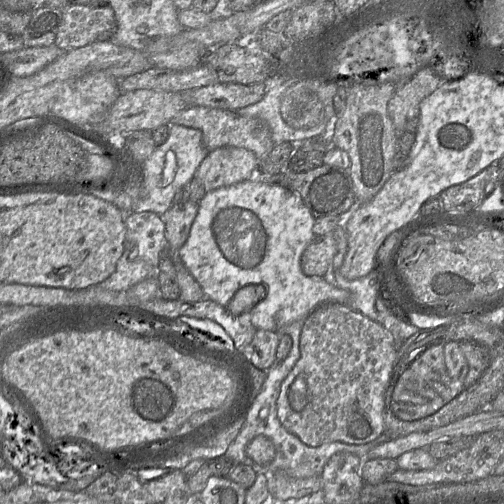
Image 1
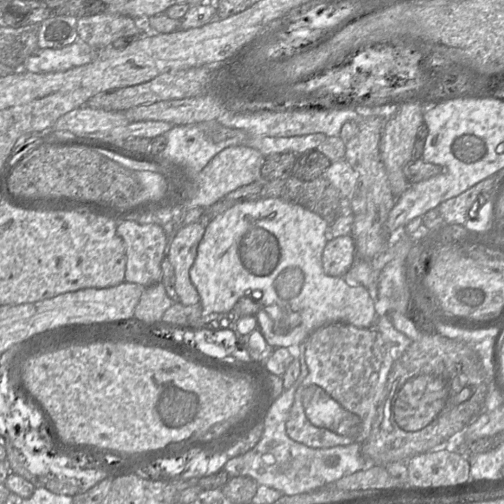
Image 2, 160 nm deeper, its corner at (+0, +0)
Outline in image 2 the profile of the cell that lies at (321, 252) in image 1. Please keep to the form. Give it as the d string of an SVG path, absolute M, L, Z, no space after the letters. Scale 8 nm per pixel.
M351 235L329 238L322 254L322 267L326 275L345 277L356 254L356 245Z

